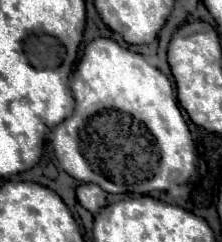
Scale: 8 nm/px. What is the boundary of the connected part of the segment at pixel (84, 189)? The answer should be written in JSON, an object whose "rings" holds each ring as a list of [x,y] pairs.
{"rings":[[[81,184],[77,188],[77,200],[81,202],[83,208],[87,208],[93,214],[97,214],[107,204],[105,198],[107,194],[97,184]]]}

